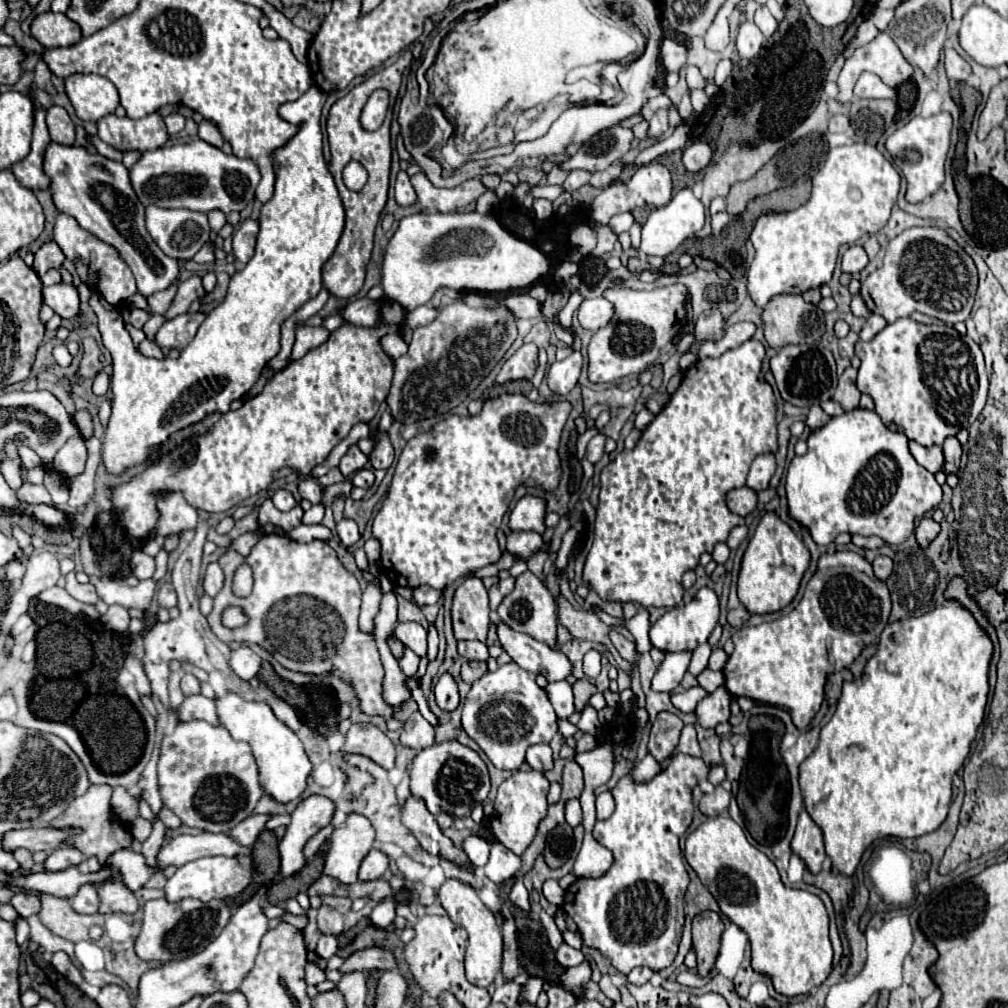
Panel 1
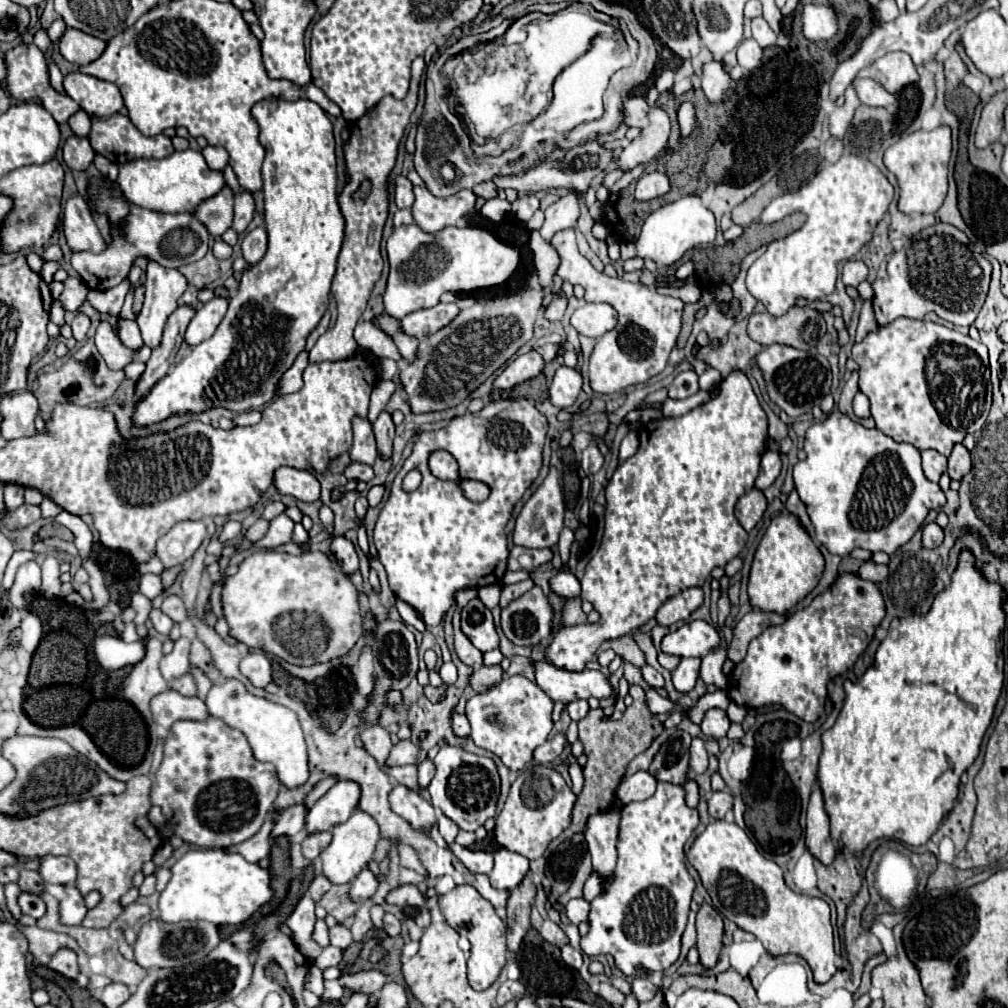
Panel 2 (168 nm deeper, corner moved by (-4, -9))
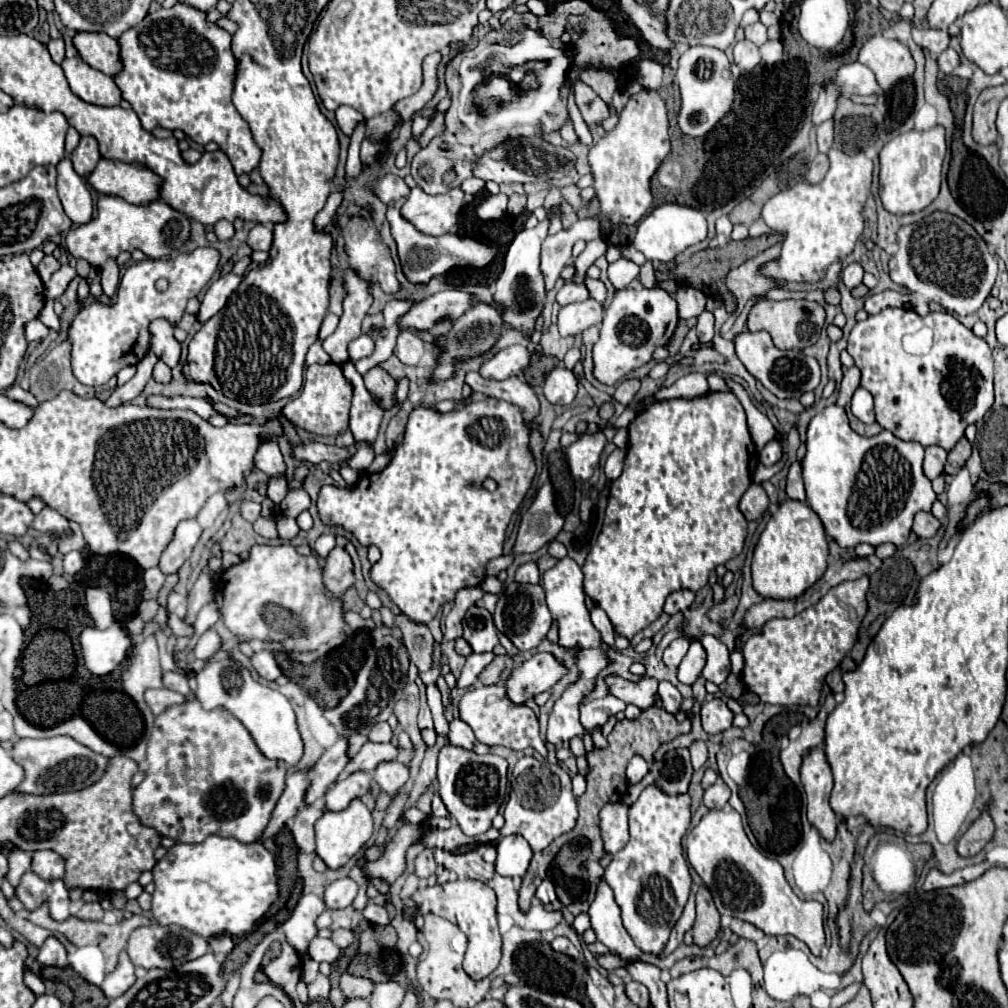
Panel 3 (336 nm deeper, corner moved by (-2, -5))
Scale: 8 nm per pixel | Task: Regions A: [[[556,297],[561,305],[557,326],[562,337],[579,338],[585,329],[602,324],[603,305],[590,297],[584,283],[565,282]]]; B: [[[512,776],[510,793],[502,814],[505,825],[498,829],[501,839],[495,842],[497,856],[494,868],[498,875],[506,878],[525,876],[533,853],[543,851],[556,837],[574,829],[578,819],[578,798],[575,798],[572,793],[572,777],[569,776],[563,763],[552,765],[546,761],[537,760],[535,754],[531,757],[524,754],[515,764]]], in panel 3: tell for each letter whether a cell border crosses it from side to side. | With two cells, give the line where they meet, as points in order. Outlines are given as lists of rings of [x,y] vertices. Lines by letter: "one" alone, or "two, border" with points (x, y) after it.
A: two, border (589, 295), (585, 300), (571, 302), (561, 307)
B: two, border (501, 838), (509, 834), (519, 834), (526, 841), (532, 853)

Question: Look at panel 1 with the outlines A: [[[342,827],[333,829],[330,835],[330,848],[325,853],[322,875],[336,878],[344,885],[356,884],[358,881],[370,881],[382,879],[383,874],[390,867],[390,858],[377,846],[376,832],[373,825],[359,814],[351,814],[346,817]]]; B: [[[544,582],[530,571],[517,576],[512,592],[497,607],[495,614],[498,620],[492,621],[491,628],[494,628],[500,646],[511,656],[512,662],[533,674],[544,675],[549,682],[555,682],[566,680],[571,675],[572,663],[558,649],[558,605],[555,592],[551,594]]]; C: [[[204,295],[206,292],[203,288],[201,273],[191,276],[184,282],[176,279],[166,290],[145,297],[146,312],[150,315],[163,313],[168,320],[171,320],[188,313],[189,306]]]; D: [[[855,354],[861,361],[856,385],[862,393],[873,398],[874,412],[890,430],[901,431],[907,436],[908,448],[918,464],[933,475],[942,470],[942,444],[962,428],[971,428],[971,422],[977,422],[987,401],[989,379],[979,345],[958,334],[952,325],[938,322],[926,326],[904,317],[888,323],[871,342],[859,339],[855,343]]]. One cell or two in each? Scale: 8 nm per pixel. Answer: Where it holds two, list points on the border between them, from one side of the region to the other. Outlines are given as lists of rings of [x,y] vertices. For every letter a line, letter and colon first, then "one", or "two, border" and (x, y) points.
A: two, border (376, 845), (360, 862), (357, 872), (359, 880)
B: two, border (498, 620), (519, 632), (528, 633), (553, 649), (557, 649)
C: two, border (180, 282), (170, 305), (164, 313)
D: two, border (908, 441), (913, 439), (922, 445), (935, 444), (941, 447)

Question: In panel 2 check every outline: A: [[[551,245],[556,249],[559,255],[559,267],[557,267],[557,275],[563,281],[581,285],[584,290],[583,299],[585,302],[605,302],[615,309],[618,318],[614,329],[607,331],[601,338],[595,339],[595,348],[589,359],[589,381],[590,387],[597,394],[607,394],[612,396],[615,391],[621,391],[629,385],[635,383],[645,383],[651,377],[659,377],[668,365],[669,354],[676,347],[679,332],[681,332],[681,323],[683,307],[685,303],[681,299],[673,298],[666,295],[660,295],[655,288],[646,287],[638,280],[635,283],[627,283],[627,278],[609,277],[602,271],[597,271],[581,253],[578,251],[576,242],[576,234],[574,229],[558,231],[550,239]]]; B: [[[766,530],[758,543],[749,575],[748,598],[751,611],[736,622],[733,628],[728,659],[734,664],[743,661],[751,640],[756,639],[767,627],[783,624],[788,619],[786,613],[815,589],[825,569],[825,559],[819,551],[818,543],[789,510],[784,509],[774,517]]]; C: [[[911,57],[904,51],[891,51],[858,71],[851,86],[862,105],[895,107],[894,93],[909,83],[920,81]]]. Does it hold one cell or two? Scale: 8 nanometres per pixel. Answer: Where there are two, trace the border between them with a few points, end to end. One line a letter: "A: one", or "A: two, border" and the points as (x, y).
A: one
B: two, border (752, 608), (756, 607), (765, 611), (785, 614)
C: two, border (856, 78), (872, 78), (893, 94)

